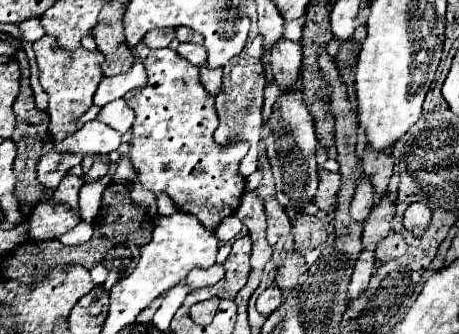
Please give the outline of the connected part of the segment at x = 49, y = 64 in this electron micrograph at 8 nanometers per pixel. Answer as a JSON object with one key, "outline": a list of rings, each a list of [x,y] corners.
{"outline":[[[45,35],[43,39],[33,43],[33,51],[39,65],[39,81],[43,91],[49,95],[49,135],[55,143],[63,141],[65,137],[73,135],[77,131],[77,125],[73,121],[79,121],[79,117],[93,105],[93,95],[97,91],[99,79],[103,79],[101,65],[103,65],[103,53],[101,51],[89,51],[79,47],[77,51],[65,51],[57,45],[55,37]]]}

